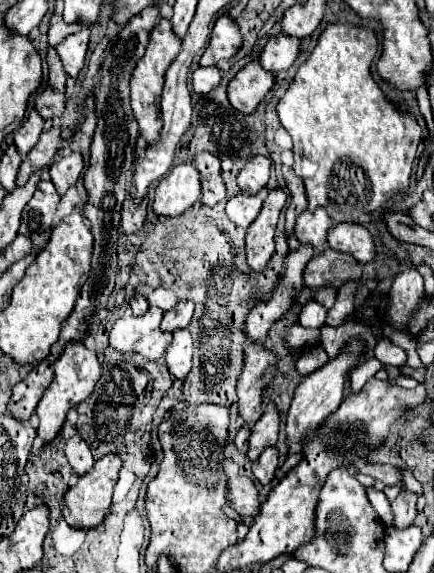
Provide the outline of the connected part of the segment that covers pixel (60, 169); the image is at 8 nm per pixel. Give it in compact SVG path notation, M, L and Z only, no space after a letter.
M68 153L60 161L50 167L50 181L54 183L56 191L64 195L70 185L74 185L84 169L84 161L80 153Z

